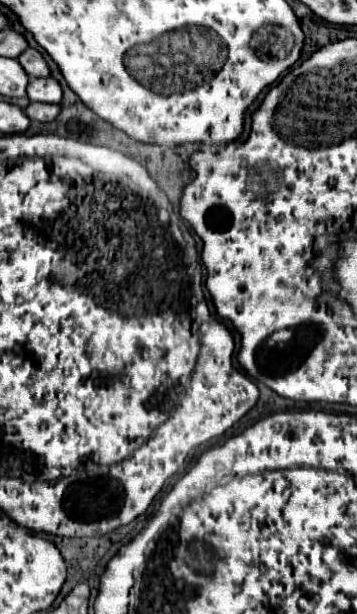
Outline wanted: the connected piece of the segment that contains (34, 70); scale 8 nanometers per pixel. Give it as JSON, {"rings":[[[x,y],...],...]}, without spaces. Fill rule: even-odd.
{"rings":[[[27,48],[17,60],[21,62],[21,66],[25,68],[25,72],[27,72],[29,76],[35,76],[35,78],[41,78],[41,76],[43,76],[43,78],[45,78],[45,76],[51,74],[47,60],[45,60],[43,54],[41,54],[39,50],[35,50],[35,48]]]}

